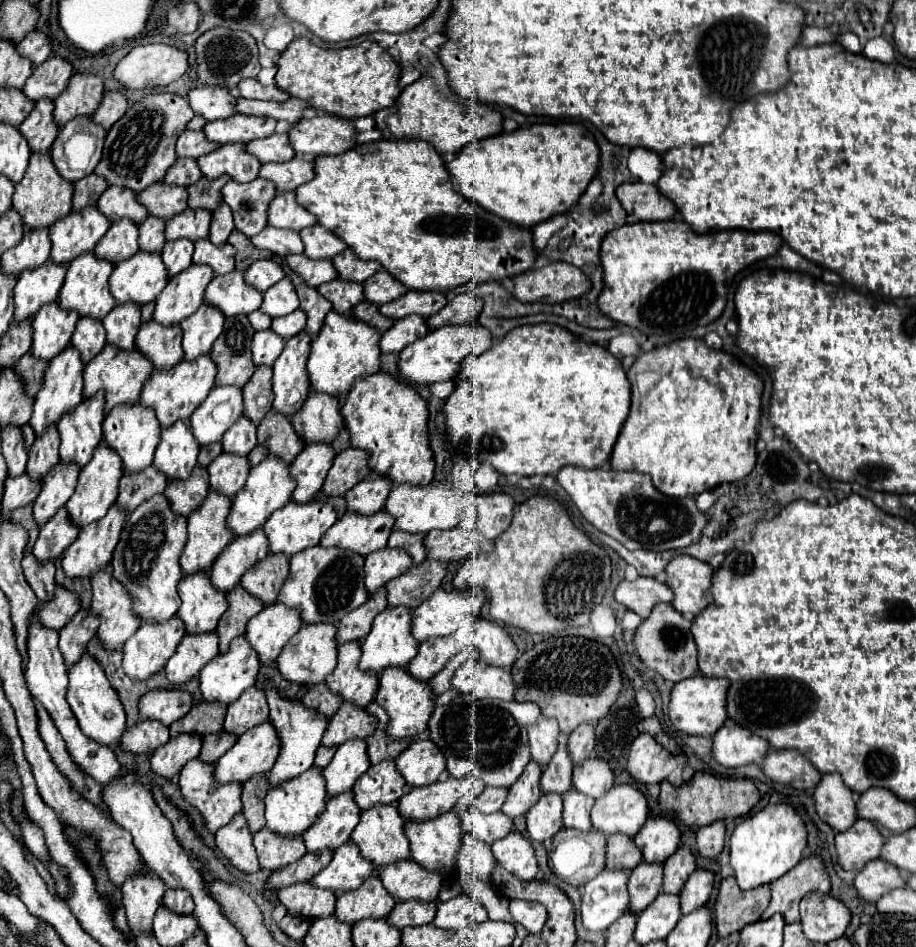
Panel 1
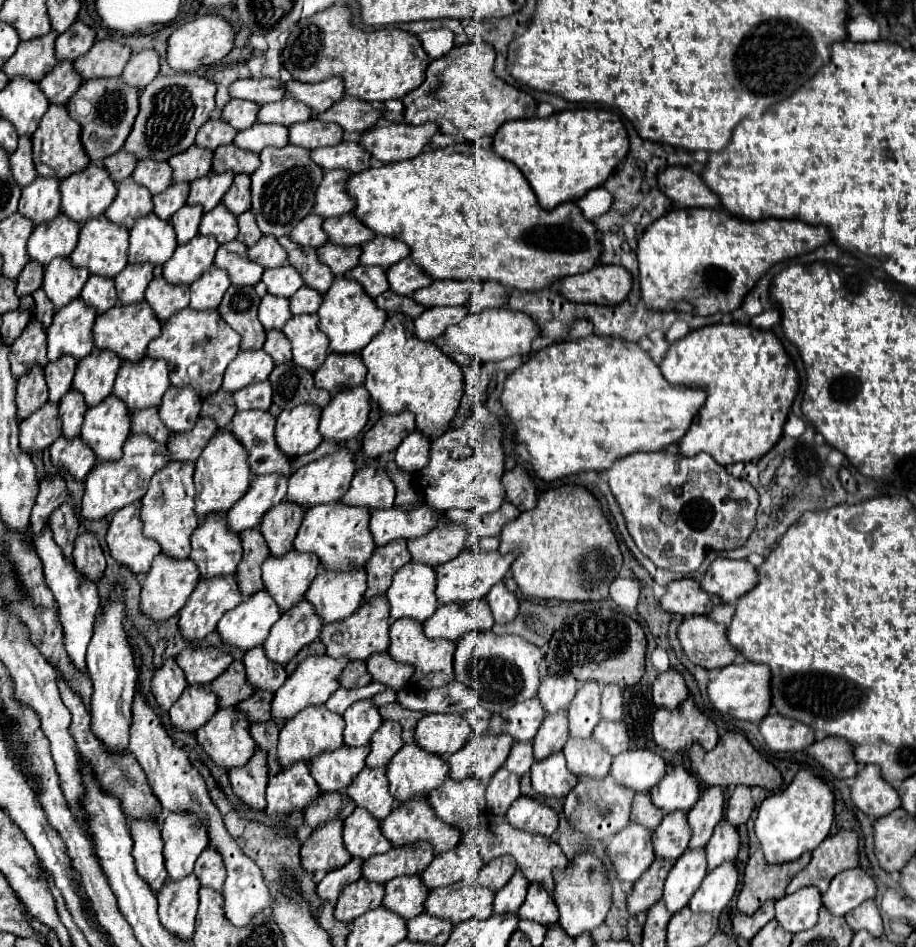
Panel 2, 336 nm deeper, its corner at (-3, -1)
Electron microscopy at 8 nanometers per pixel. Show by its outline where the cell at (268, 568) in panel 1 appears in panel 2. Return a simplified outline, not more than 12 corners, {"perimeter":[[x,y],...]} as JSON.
{"perimeter":[[286,499],[266,511],[260,531],[272,555],[292,549],[304,507]]}

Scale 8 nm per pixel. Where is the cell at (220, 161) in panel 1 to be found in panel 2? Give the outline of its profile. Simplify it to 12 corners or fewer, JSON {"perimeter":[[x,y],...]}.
{"perimeter":[[254,123],[234,143],[260,153],[288,145],[288,127]]}

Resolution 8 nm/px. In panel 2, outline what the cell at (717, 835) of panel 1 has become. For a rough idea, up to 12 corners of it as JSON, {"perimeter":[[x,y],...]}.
{"perimeter":[[738,785],[728,799],[726,819],[738,827],[748,821],[754,799]]}

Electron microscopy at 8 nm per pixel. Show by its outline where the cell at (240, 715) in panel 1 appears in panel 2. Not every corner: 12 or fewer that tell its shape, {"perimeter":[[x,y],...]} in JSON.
{"perimeter":[[262,645],[244,655],[248,681],[256,689],[278,691],[286,681],[280,663]]}

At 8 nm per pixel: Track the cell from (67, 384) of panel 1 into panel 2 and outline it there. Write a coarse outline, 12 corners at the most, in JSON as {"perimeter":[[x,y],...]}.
{"perimeter":[[80,297],[48,327],[48,359],[94,349],[94,307]]}

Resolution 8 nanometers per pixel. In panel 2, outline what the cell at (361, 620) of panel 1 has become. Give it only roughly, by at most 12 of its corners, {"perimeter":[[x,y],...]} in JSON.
{"perimeter":[[406,539],[376,547],[364,597],[384,595],[412,555]]}

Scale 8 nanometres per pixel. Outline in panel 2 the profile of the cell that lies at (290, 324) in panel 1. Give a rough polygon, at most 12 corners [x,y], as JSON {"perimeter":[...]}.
{"perimeter":[[300,287],[290,297],[294,315],[316,313],[322,295],[310,287]]}

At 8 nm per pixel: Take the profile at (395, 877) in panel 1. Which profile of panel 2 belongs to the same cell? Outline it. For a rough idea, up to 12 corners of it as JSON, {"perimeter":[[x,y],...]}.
{"perimeter":[[426,797],[394,807],[380,827],[392,845],[430,841],[454,849],[460,829],[434,815]]}

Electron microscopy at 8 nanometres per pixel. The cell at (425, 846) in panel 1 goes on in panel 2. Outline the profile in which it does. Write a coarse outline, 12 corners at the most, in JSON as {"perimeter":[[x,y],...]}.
{"perimeter":[[416,743],[390,759],[390,795],[400,805],[442,785],[448,761]]}

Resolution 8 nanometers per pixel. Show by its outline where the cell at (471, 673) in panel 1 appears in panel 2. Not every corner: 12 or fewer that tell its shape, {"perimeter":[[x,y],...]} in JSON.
{"perimeter":[[470,631],[456,681],[502,713],[538,693],[544,653],[522,637]]}

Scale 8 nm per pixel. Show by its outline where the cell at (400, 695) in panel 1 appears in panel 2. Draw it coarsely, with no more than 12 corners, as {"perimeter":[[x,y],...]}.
{"perimeter":[[422,623],[390,627],[390,655],[416,667],[422,689],[454,681],[454,641],[426,639]]}

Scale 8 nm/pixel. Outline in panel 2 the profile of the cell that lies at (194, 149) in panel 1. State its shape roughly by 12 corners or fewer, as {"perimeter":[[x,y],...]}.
{"perimeter":[[232,99],[222,119],[236,131],[258,121],[262,105],[246,99]]}

